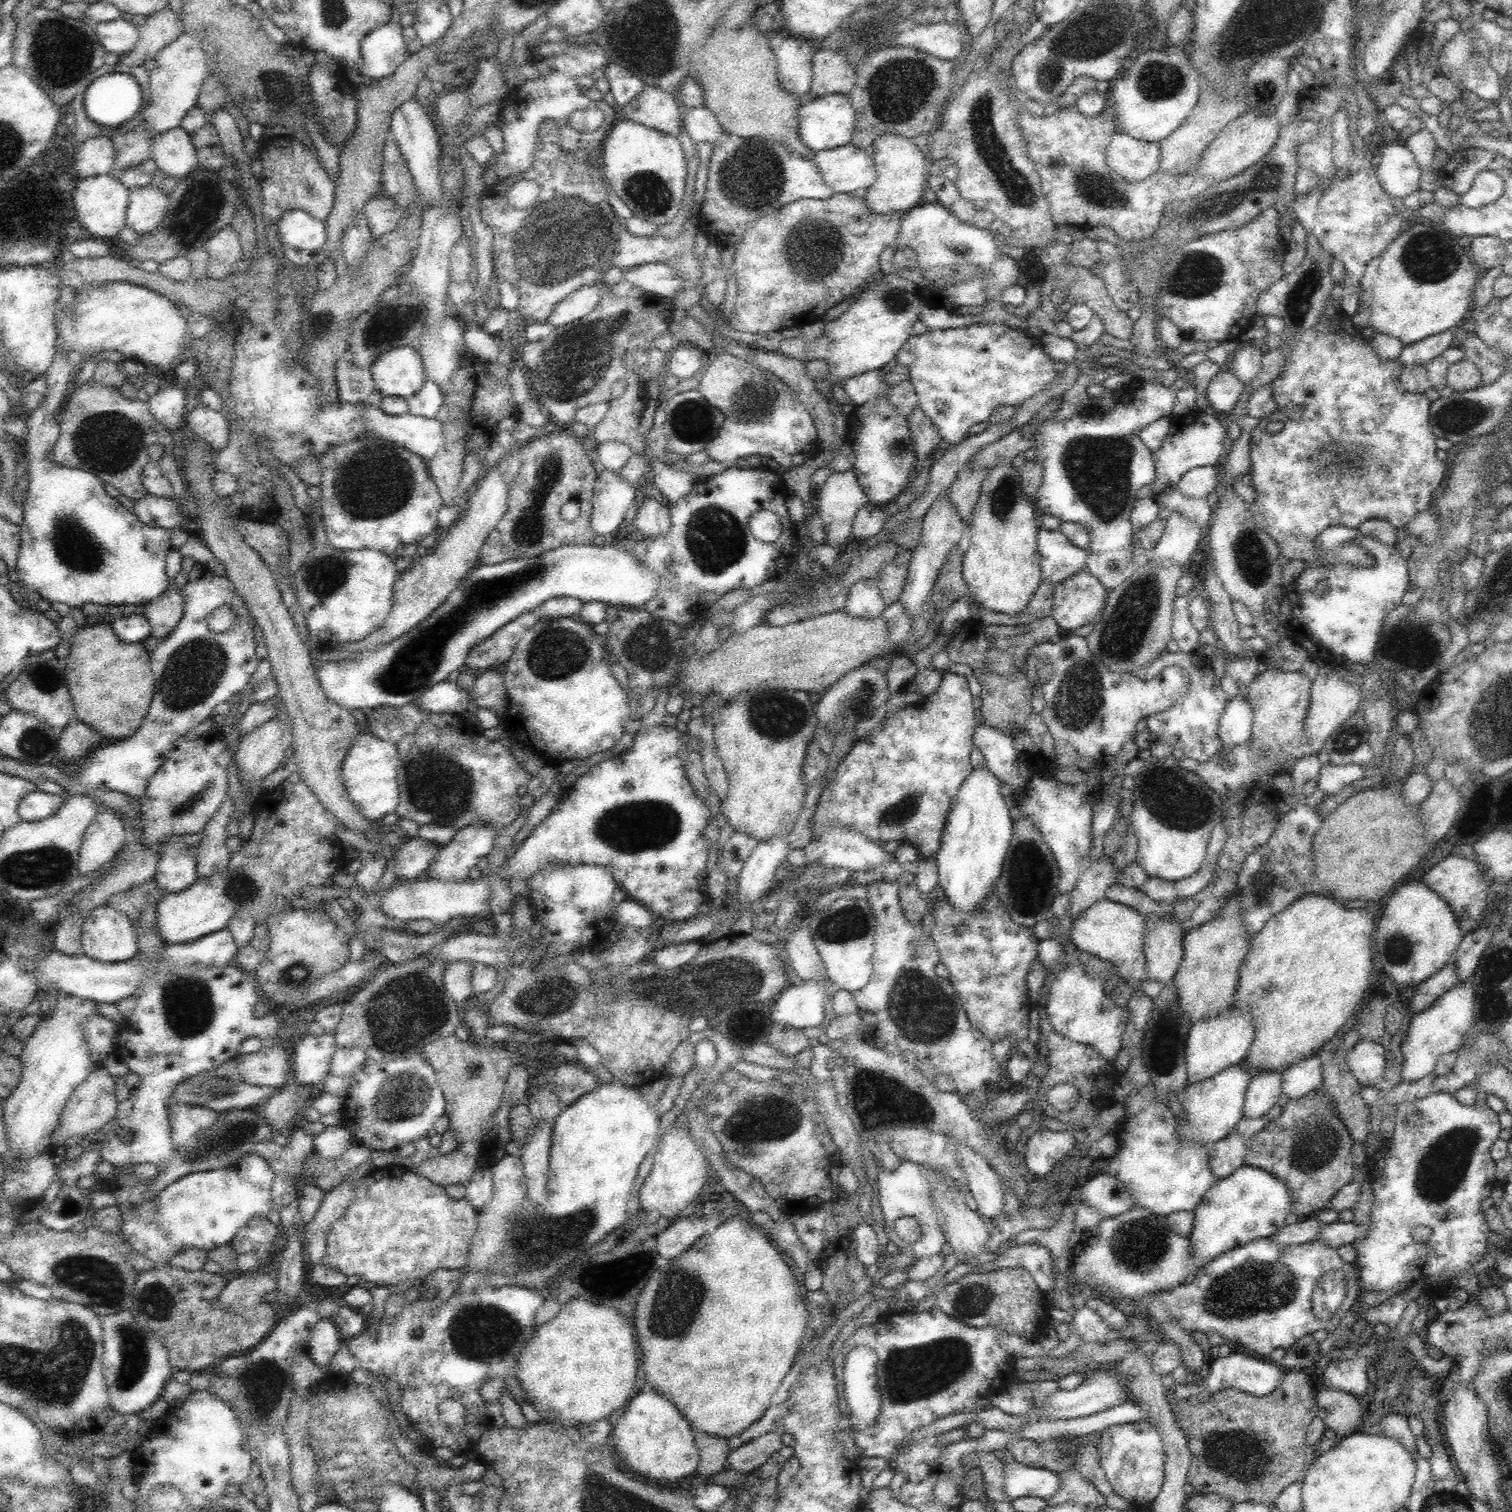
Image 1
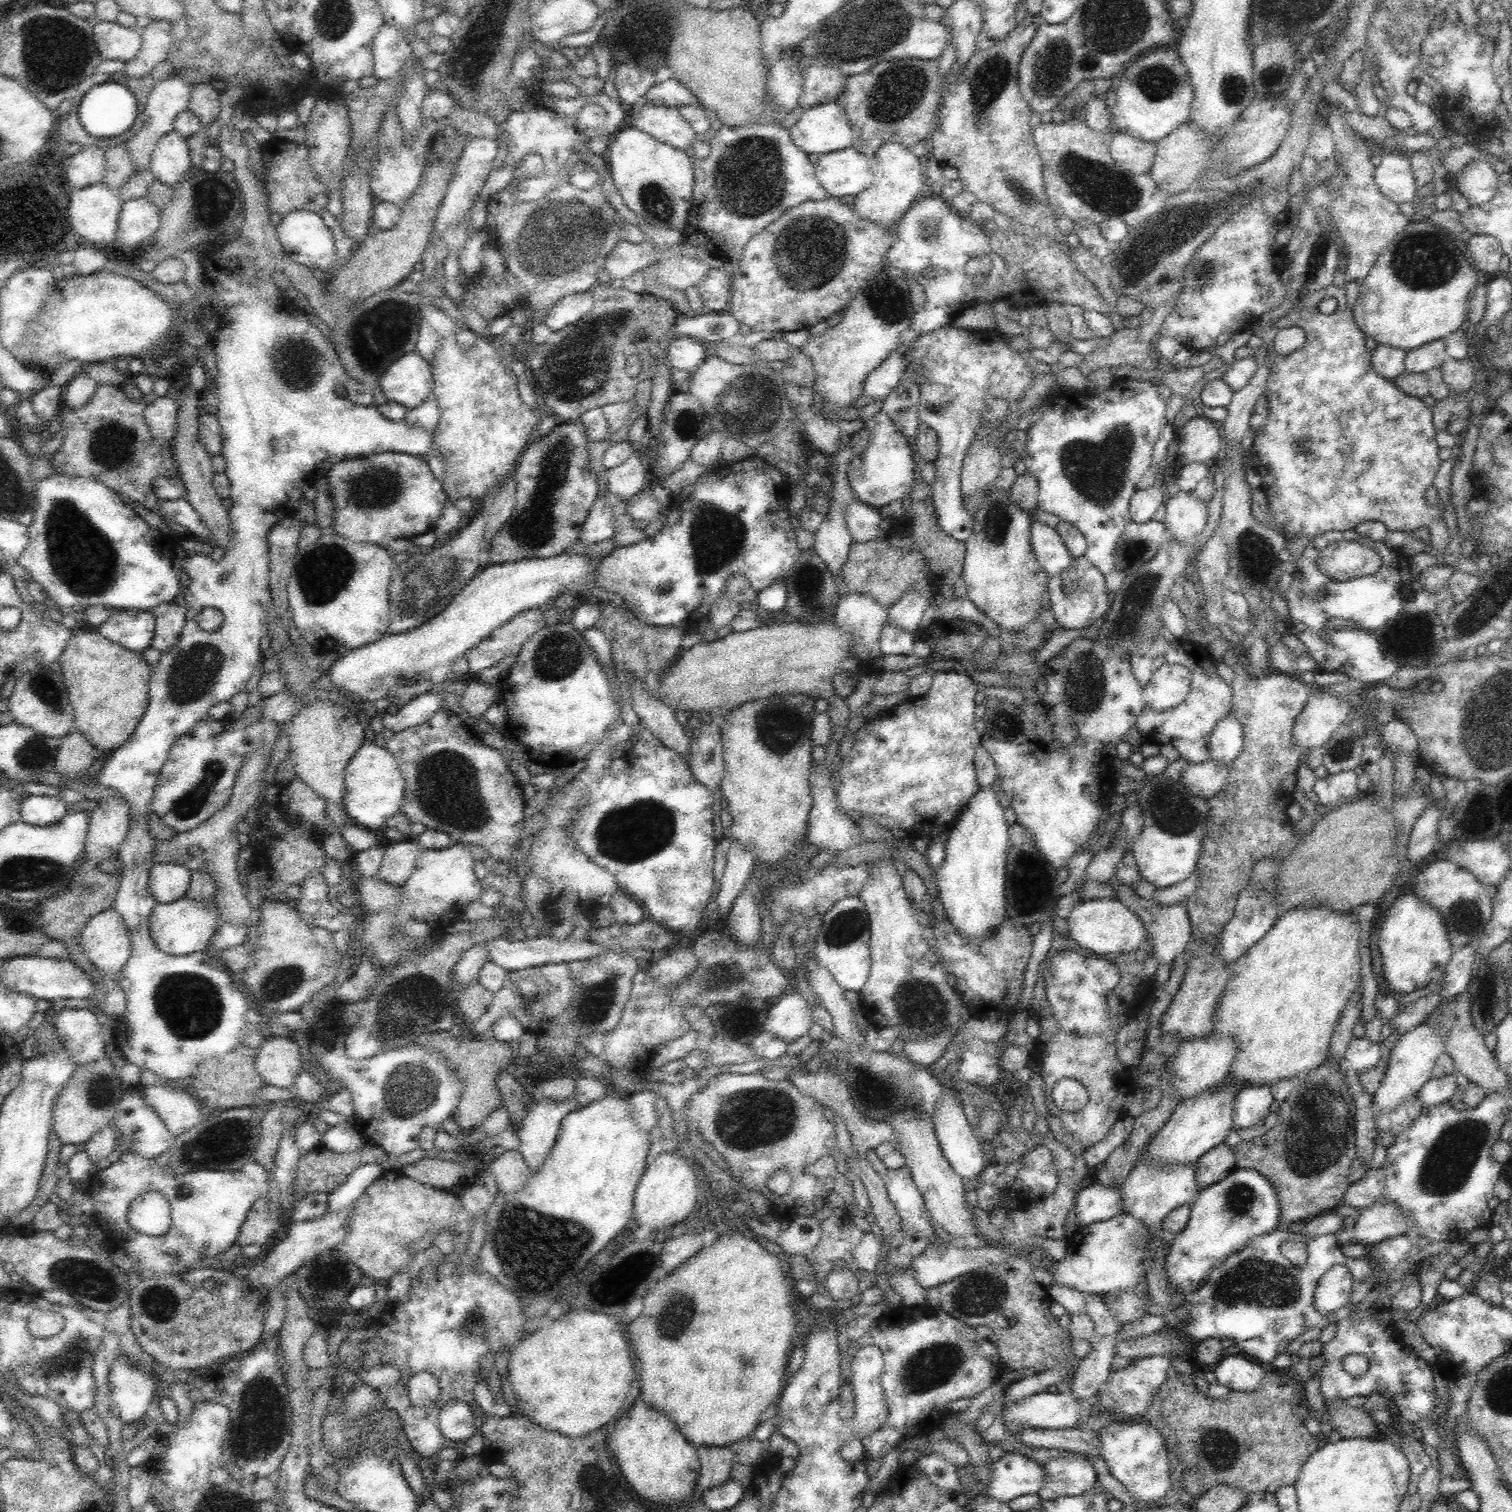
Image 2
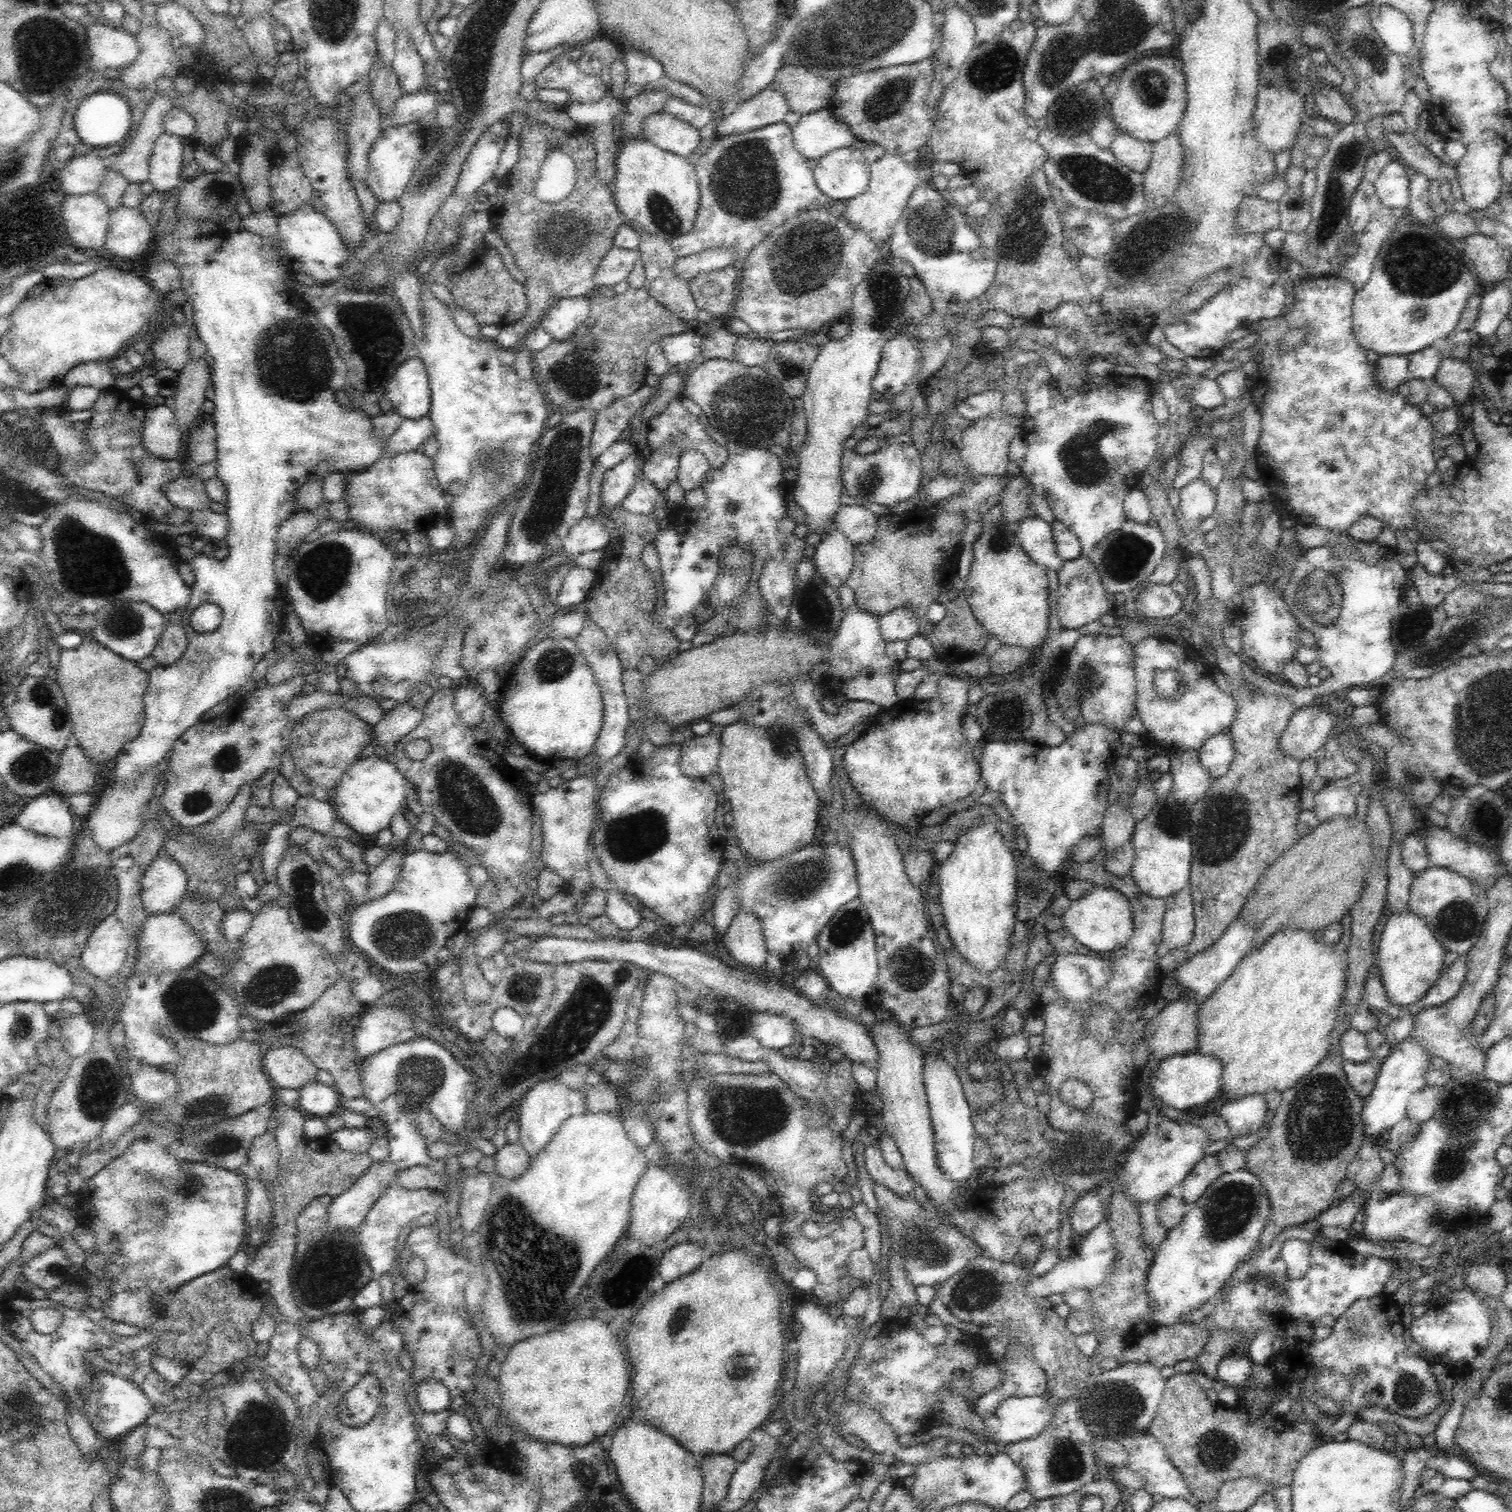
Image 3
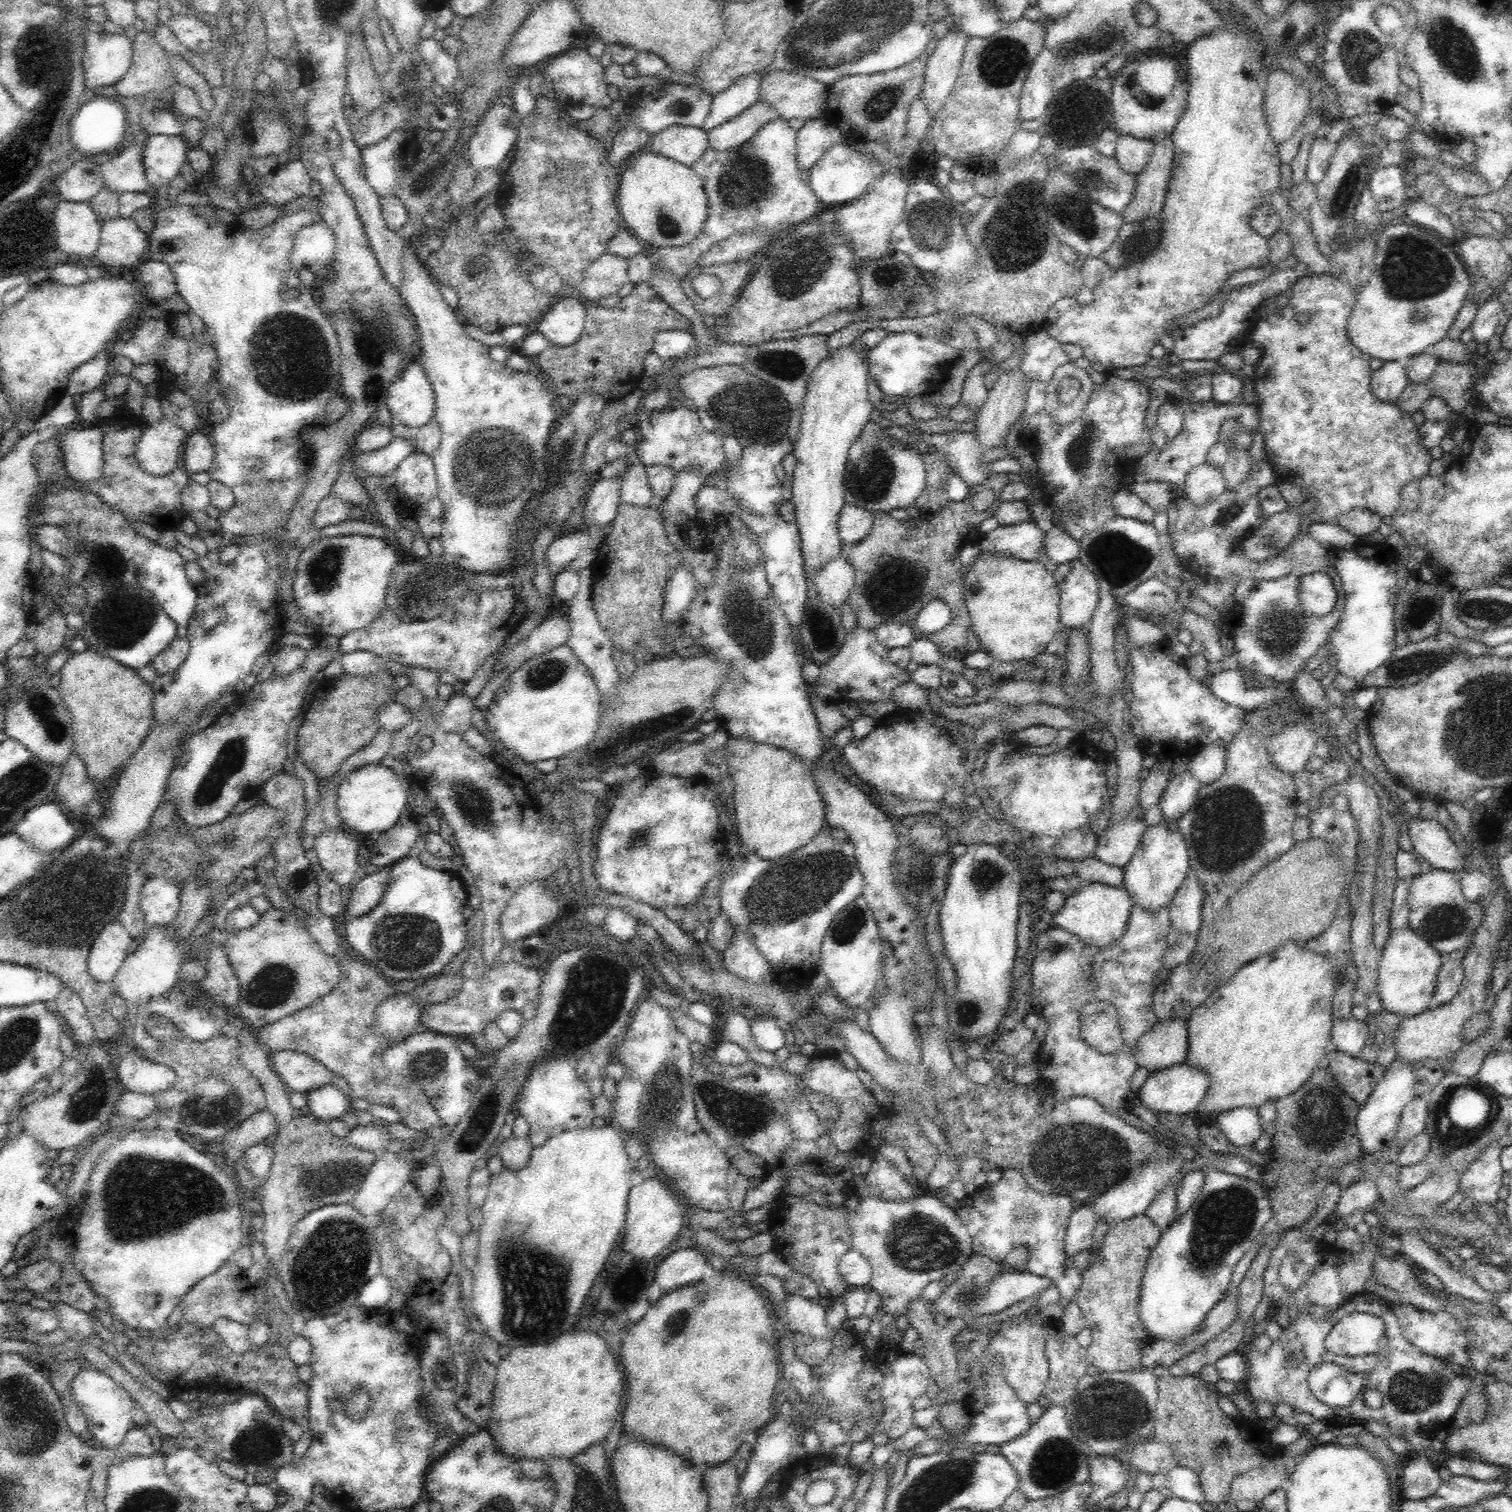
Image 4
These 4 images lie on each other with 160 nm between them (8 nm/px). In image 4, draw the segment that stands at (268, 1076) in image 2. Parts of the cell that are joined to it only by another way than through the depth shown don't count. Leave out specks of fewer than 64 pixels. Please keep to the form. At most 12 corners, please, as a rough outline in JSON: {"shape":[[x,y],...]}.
{"shape":[[294,1051],[270,1054],[288,1090],[307,1093],[335,1072]]}

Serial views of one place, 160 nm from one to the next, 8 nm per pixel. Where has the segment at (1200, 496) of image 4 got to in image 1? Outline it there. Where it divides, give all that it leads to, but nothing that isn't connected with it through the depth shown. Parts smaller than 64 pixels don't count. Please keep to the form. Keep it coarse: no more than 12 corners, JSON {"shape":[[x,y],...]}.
{"shape":[[1173,511],[1149,558],[1186,564],[1202,528]]}

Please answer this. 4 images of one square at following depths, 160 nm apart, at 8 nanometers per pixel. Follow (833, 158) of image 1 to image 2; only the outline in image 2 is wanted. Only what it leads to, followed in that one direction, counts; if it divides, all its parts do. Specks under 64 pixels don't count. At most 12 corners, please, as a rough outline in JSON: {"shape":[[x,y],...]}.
{"shape":[[854,147],[814,165],[830,197],[856,196],[872,184],[869,157]]}

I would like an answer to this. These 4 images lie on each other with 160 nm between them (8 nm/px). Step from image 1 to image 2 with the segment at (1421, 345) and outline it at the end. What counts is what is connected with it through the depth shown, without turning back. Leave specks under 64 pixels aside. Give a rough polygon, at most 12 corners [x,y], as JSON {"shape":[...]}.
{"shape":[[1433,340],[1405,358],[1405,372],[1426,373],[1447,357],[1446,340]]}

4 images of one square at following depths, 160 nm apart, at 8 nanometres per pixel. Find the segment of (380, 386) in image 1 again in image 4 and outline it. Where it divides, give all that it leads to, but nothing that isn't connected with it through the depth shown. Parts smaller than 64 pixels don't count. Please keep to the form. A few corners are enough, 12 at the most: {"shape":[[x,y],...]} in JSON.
{"shape":[[409,361],[387,392],[393,423],[419,427],[434,416],[423,367]]}

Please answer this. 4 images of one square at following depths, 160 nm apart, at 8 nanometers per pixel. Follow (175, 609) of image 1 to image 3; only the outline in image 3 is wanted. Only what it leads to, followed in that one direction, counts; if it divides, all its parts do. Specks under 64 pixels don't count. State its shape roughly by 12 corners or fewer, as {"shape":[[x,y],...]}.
{"shape":[[168,621],[151,652],[159,666],[177,661],[187,647],[181,623]]}

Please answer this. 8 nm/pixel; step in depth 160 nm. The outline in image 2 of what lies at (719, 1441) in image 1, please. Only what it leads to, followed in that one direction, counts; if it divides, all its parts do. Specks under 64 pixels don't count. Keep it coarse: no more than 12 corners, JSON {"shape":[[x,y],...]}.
{"shape":[[696,1446],[699,1489],[720,1486],[737,1466],[734,1447]]}

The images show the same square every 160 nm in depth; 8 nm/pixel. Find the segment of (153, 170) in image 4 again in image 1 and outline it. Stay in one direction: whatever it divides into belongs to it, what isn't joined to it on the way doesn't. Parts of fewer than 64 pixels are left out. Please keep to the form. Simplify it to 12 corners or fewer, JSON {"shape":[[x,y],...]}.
{"shape":[[176,127],[153,138],[152,161],[182,178],[198,166],[191,134]]}

